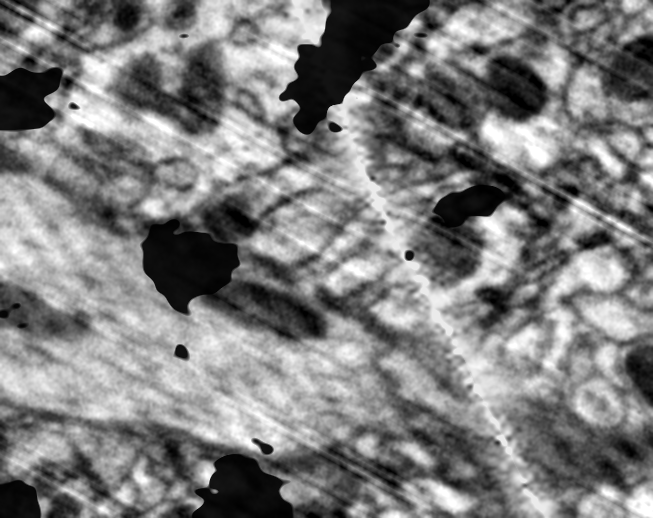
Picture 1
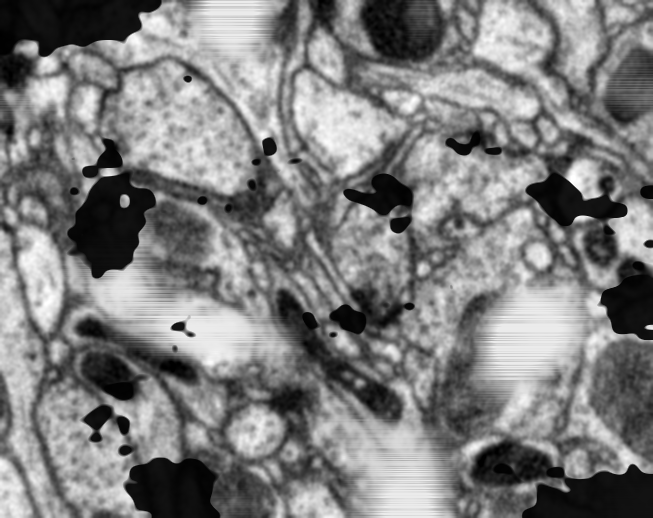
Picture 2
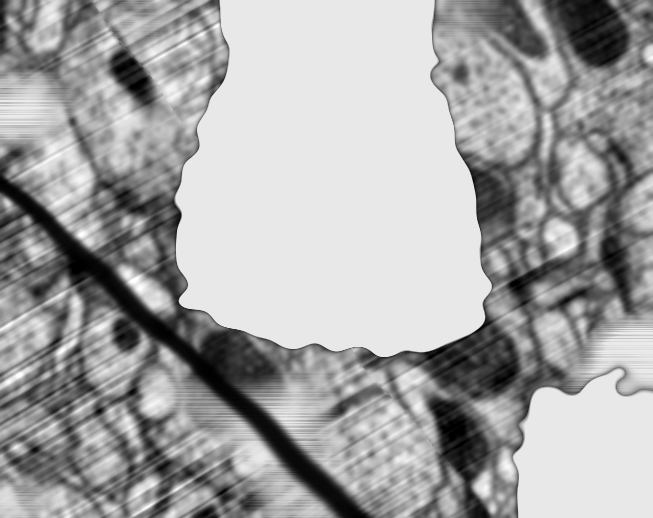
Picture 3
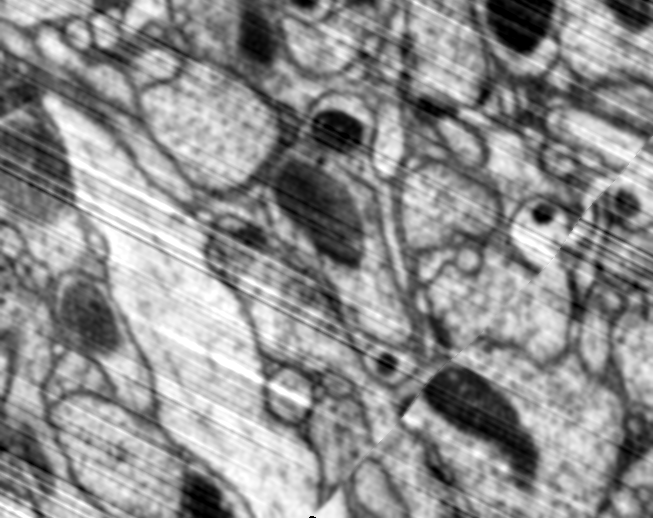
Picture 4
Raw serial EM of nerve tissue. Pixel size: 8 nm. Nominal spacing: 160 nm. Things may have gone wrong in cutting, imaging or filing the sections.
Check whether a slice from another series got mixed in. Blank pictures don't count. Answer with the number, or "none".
1

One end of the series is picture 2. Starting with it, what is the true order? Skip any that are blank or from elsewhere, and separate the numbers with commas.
2, 4, 3

